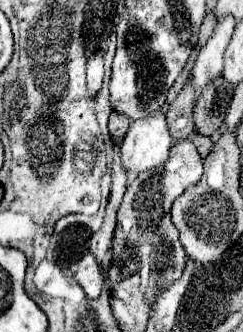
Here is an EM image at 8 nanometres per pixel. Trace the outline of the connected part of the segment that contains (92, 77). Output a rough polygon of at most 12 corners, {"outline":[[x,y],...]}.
{"outline":[[103,53],[87,61],[87,93],[95,97],[103,83]]}

